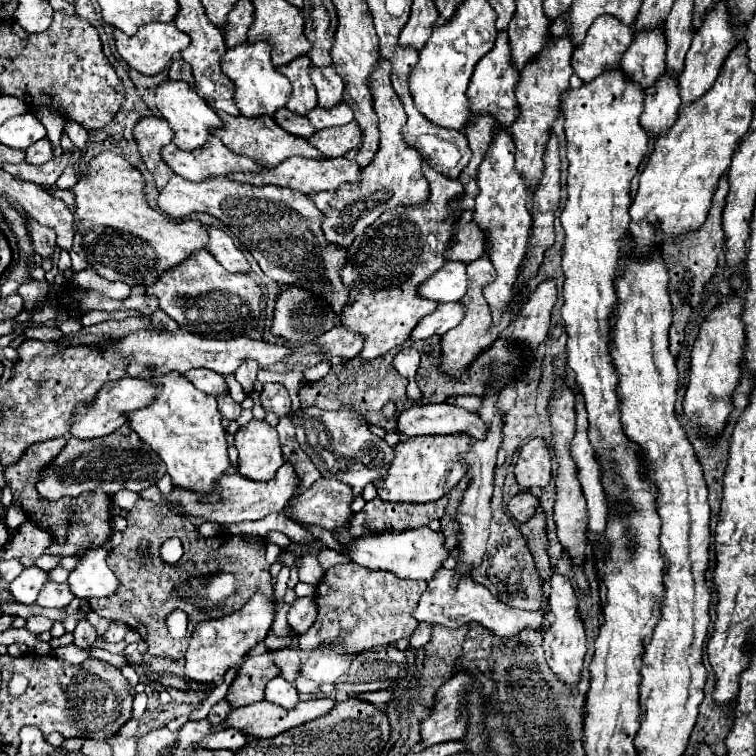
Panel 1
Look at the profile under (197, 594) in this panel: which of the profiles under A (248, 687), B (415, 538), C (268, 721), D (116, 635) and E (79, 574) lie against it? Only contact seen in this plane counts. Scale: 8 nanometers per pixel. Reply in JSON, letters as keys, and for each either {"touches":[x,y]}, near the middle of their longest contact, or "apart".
{"A":"apart","B":"apart","C":"apart","D":{"touches":[121,622]},"E":{"touches":[115,574]}}

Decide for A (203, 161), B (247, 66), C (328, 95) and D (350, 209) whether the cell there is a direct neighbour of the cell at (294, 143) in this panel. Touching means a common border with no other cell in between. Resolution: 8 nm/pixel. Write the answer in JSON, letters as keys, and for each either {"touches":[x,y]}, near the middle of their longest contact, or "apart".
{"A":{"touches":[237,153]},"B":{"touches":[255,116]},"C":"apart","D":"apart"}

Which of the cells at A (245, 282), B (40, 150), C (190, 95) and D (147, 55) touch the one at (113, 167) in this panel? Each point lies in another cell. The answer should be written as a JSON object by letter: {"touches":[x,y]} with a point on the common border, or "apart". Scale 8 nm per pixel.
{"A":{"touches":[177,265]},"B":"apart","C":"apart","D":"apart"}

